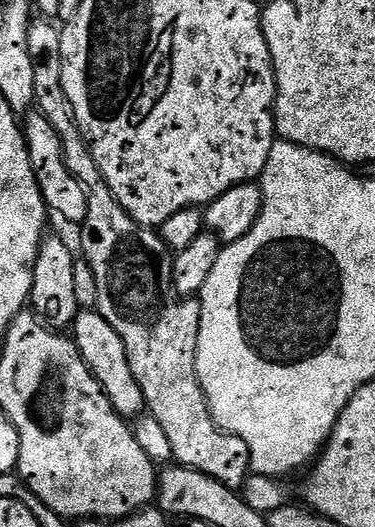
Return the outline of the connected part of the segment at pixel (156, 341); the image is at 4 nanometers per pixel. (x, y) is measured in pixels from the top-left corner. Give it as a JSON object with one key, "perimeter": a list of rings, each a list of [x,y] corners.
{"perimeter":[[[33,18],[29,21],[29,33],[27,34],[27,50],[31,54],[33,64],[35,66],[35,104],[39,109],[40,115],[46,116],[53,124],[53,129],[59,134],[61,139],[61,149],[65,155],[67,162],[67,170],[71,170],[71,174],[85,188],[87,194],[87,218],[84,224],[80,225],[81,232],[81,252],[85,255],[85,260],[89,263],[89,272],[93,275],[93,288],[97,291],[97,304],[95,310],[103,318],[107,318],[107,322],[111,322],[111,330],[115,330],[115,334],[119,334],[119,338],[123,340],[123,350],[127,350],[127,362],[131,366],[131,374],[135,374],[135,382],[139,382],[139,386],[143,390],[143,398],[148,415],[159,418],[159,426],[163,426],[163,431],[167,434],[167,439],[173,451],[172,459],[178,465],[186,468],[194,468],[203,474],[207,474],[211,478],[215,478],[219,482],[223,482],[231,489],[237,490],[244,485],[247,477],[250,475],[249,467],[249,451],[247,450],[247,442],[243,442],[238,436],[230,436],[218,428],[213,420],[213,415],[209,413],[209,403],[205,400],[205,395],[201,389],[201,383],[197,380],[197,343],[199,342],[199,322],[201,321],[201,302],[197,298],[182,298],[178,296],[173,288],[173,261],[169,247],[161,241],[160,235],[154,229],[145,228],[139,222],[135,222],[127,214],[127,210],[118,200],[113,197],[113,191],[107,186],[107,182],[103,178],[103,174],[97,168],[95,158],[89,152],[89,146],[85,142],[85,137],[81,135],[81,129],[78,128],[76,120],[73,119],[73,113],[69,107],[69,103],[65,101],[65,91],[63,90],[63,58],[61,57],[61,28],[58,27],[52,19],[49,18]]]}

